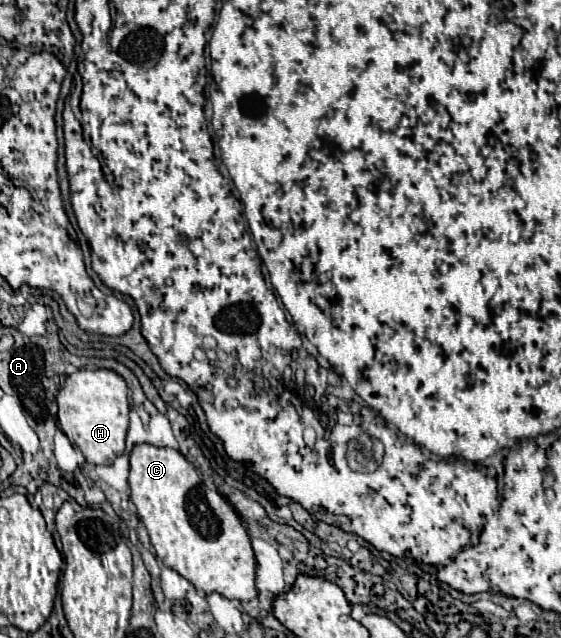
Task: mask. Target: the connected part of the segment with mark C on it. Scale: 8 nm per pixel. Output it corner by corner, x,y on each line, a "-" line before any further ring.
138,444
130,454
130,466
130,500
162,564
182,574
198,592
218,592
242,602
254,600
258,596
256,558
236,510
202,482
178,450

